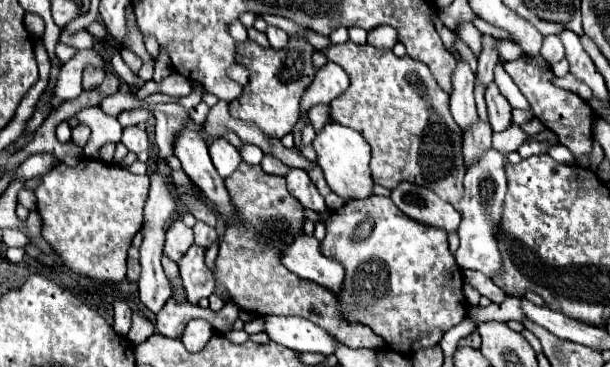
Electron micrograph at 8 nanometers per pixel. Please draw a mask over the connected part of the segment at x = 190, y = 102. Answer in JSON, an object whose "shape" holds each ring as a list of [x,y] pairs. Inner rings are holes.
{"shape":[[[194,89],[194,91],[192,91],[188,97],[178,99],[178,103],[184,107],[184,111],[186,111],[186,113],[190,113],[190,111],[192,111],[192,109],[194,109],[194,107],[200,103],[200,101],[202,101],[202,93],[200,93],[198,89]]]}

